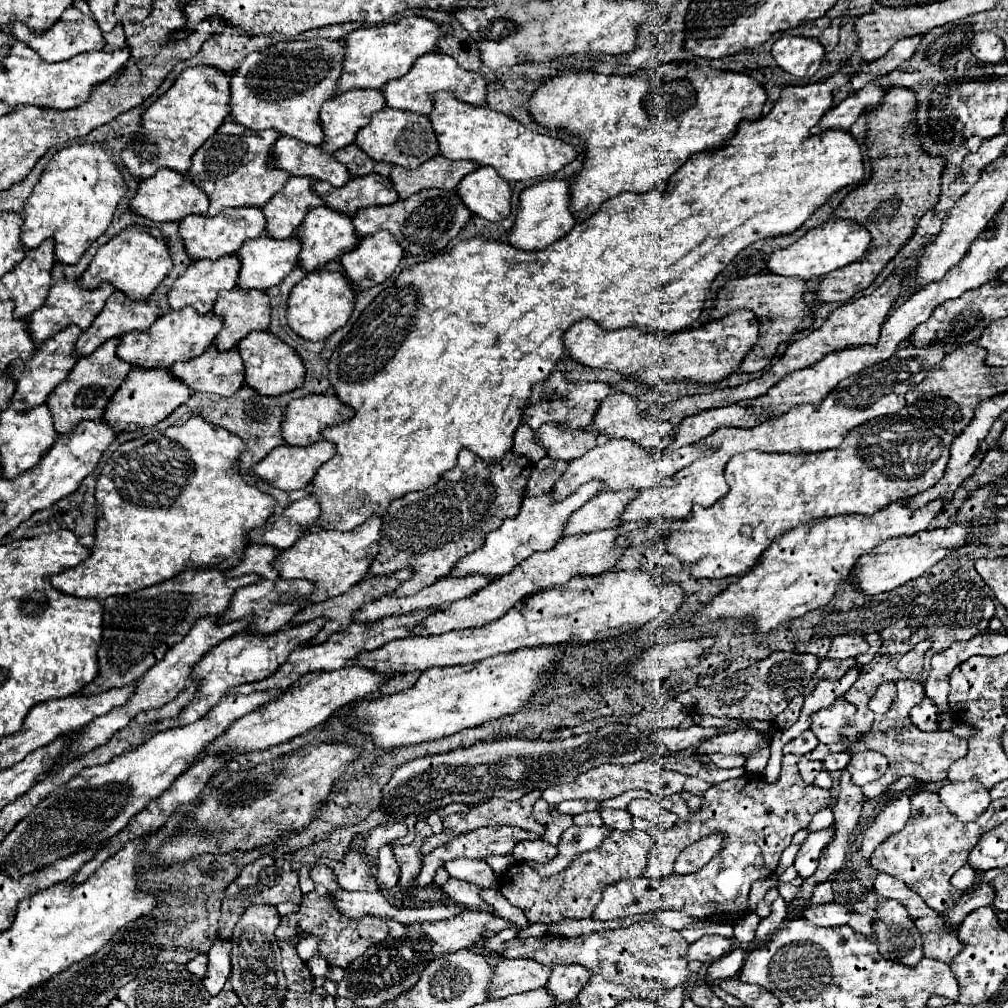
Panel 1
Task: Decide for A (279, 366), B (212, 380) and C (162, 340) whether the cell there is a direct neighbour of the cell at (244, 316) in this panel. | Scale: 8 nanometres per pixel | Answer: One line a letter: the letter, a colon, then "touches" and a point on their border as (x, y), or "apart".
A: touches (248, 334)
B: touches (222, 350)
C: touches (220, 328)

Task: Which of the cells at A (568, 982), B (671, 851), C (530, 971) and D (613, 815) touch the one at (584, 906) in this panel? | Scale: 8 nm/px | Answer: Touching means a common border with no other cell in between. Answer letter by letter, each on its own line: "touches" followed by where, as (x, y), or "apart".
A: apart
B: touches (648, 852)
C: apart
D: touches (622, 830)

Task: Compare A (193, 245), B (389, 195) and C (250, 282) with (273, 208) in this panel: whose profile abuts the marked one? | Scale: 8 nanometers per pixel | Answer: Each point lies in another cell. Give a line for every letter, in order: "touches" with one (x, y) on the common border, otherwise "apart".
A: touches (264, 220)
B: touches (317, 194)
C: touches (278, 238)

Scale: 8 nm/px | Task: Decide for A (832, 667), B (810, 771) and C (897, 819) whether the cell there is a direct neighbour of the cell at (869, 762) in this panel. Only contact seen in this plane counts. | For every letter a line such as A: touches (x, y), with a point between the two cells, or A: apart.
A: apart
B: apart
C: apart

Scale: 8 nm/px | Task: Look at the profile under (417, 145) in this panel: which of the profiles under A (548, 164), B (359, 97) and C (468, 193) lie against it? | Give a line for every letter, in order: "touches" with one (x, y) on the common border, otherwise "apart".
A: touches (434, 133)
B: touches (366, 124)
C: apart

